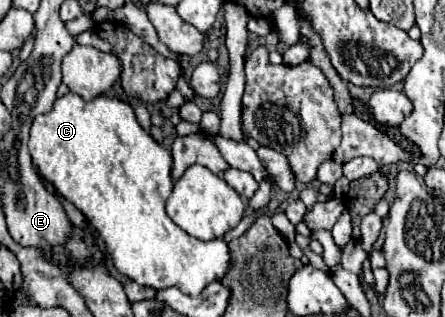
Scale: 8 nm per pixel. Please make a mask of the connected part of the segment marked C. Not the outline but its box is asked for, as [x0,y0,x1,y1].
[28,93,230,295]

